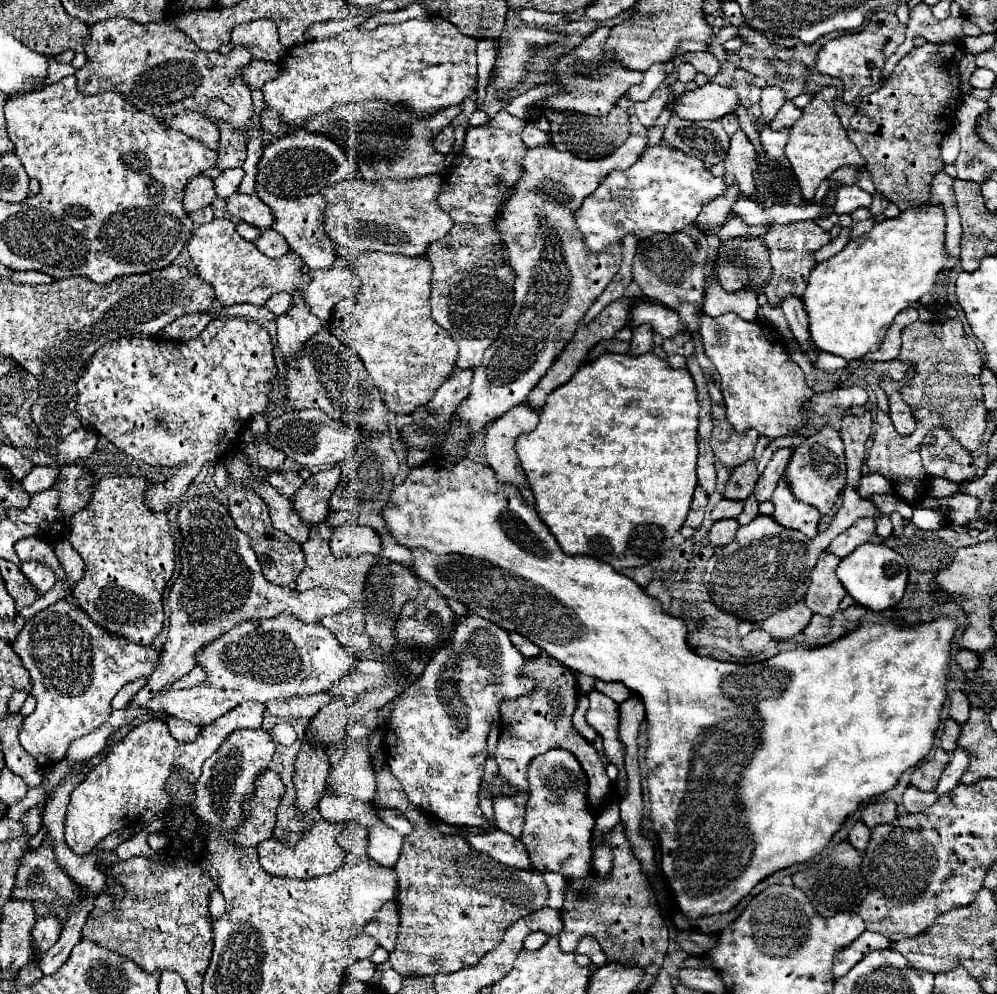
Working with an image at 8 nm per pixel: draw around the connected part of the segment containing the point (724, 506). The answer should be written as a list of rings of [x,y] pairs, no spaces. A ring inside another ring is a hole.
[[[721,499],[715,507],[713,507],[713,513],[711,513],[711,519],[713,521],[719,521],[719,519],[731,519],[731,517],[739,517],[743,511],[743,503],[741,501],[729,501],[729,499]]]

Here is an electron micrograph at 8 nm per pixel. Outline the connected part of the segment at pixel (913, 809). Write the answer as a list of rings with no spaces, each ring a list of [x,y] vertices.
[[[913,785],[907,787],[905,795],[903,795],[903,807],[907,813],[917,813],[919,809],[927,809],[937,801],[937,793],[935,791],[921,791]]]

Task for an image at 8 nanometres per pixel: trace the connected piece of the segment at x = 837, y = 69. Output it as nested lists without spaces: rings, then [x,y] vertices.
[[[877,11],[871,15],[871,19],[863,31],[847,33],[847,35],[827,41],[817,55],[815,67],[819,73],[839,77],[843,81],[841,99],[845,103],[853,103],[863,87],[881,81],[881,71],[885,67],[885,61],[887,61],[887,57],[891,57],[897,51],[899,43],[905,39],[905,31],[907,31],[907,27],[895,17],[895,13]]]

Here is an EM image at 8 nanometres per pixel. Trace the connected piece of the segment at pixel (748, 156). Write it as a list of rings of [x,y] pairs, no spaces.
[[[737,131],[731,137],[731,145],[725,159],[725,183],[739,183],[739,189],[743,195],[751,195],[755,191],[753,177],[751,177],[751,165],[755,161],[755,149],[749,141],[749,137],[743,131]]]

